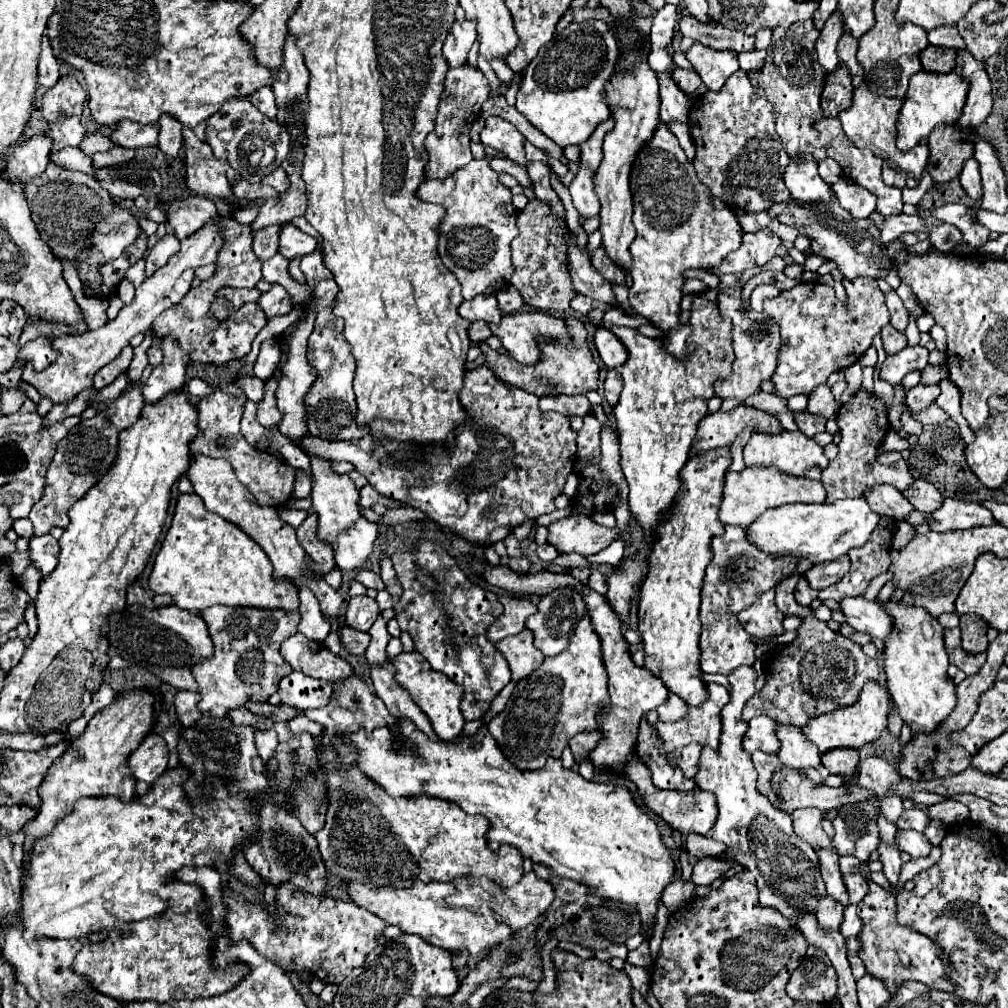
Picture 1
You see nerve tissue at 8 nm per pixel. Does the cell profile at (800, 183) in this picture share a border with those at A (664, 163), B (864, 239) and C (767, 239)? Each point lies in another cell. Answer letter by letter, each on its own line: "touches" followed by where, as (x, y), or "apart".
A: apart
B: touches (812, 203)
C: apart

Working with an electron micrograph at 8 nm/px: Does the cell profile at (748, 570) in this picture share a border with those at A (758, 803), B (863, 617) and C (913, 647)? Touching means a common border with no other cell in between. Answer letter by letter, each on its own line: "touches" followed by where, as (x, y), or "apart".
A: touches (740, 666)
B: apart
C: apart

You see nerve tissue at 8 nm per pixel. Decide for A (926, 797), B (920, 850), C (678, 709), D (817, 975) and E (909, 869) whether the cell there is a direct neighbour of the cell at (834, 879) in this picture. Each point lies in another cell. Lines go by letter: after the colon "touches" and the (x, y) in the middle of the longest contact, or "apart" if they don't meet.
A: apart
B: apart
C: apart
D: apart
E: apart

